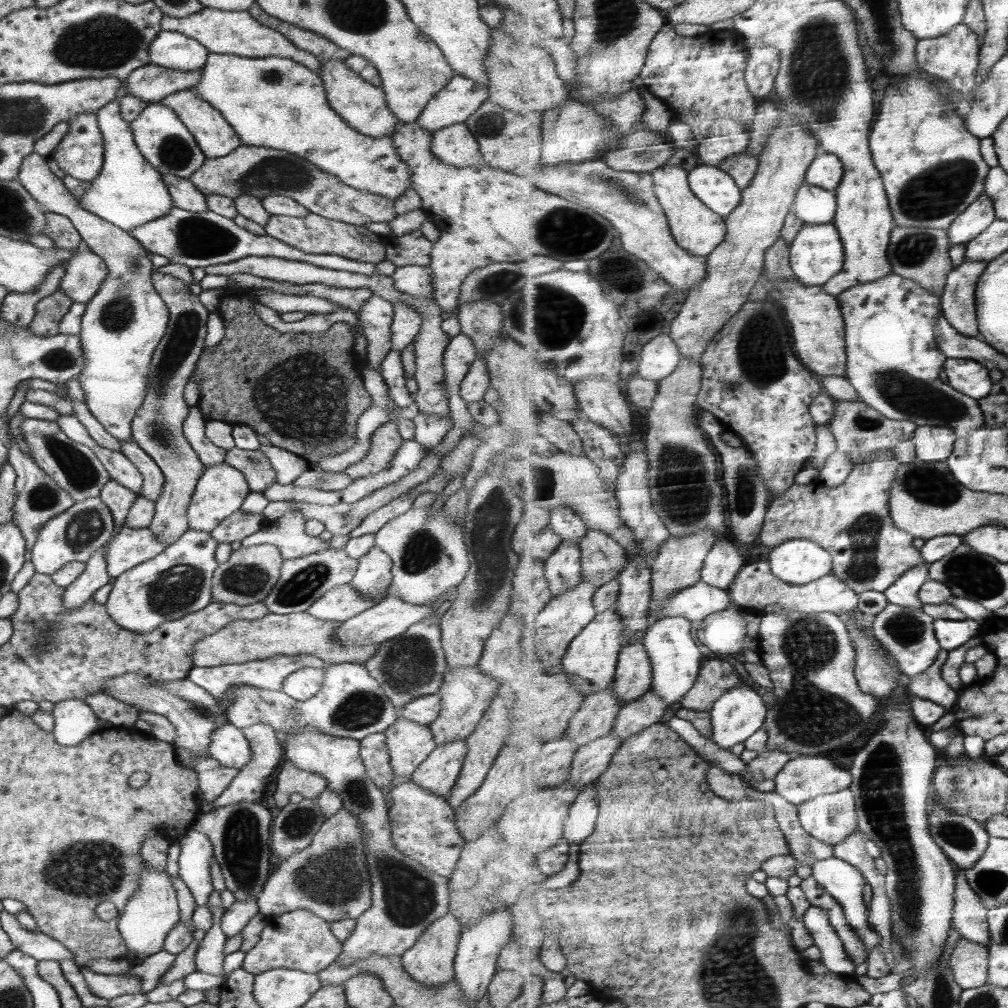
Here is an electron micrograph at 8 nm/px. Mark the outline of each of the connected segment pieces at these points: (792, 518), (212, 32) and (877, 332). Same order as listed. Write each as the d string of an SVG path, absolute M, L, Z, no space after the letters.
M880 452L874 462L856 465L855 472L842 486L830 487L822 482L811 485L796 483L790 491L773 500L762 531L763 544L776 549L786 542L798 538L809 538L821 543L832 554L834 559L833 572L836 573L850 588L860 594L868 591L886 592L894 586L910 569L920 565L930 566L921 549L914 546L916 535L902 530L894 522L892 515L893 484L897 483L898 472L902 464L889 453Z
M202 7L202 10L184 16L184 18L163 14L161 30L171 30L172 32L185 34L188 38L200 42L210 53L233 54L246 58L289 58L315 73L319 74L321 69L321 60L318 60L314 54L300 50L300 48L294 46L293 42L290 42L288 37L285 37L276 29L264 26L261 22L256 22L248 11L218 10Z
M892 273L876 282L854 286L837 297L845 314L849 336L848 379L860 393L861 401L881 410L888 418L914 421L919 427L951 426L959 437L970 436L987 426L985 411L979 400L940 379L949 360L938 343L938 322L943 313L942 296L934 294L912 278Z

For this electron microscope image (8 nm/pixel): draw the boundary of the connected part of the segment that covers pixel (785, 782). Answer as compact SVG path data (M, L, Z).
M795 755L776 778L777 791L796 805L812 801L817 796L834 794L853 785L853 771L849 766L836 766L824 756Z

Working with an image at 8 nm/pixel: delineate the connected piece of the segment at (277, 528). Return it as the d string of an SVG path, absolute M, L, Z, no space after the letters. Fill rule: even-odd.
M290 511L277 518L268 528L241 540L248 548L256 544L273 544L284 559L306 556L329 548L329 540L310 536L305 531L305 518L300 511Z

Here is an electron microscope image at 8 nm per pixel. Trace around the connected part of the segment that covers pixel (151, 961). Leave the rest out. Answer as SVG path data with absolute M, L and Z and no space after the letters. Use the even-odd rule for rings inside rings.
M160 950L156 954L151 954L150 957L142 959L142 962L134 964L130 970L120 975L138 977L141 982L141 992L150 992L159 985L162 975L166 974L174 959L174 954L167 953L166 950Z

